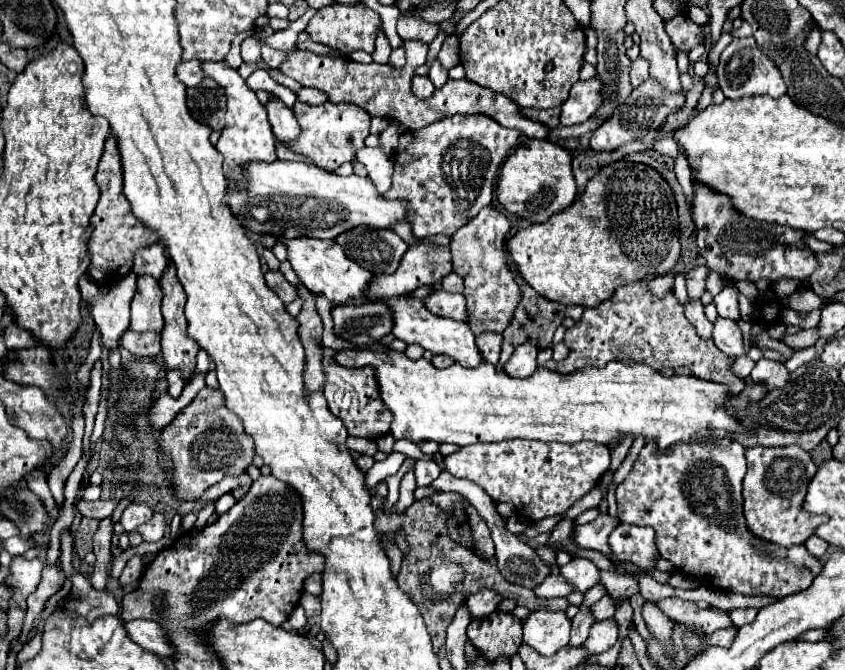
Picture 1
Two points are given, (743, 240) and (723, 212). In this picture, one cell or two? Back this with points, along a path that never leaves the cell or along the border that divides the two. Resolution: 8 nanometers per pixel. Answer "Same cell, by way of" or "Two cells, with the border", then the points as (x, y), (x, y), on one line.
Same cell, by way of (728, 227)

